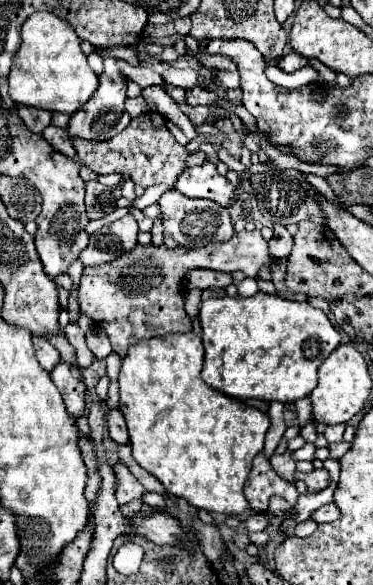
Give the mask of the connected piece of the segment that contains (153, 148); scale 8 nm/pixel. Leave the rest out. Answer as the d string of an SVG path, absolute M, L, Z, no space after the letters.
M142 113L126 127L126 131L118 133L108 141L88 141L88 139L72 139L72 145L78 153L78 159L88 165L98 175L120 173L124 179L134 181L136 185L150 187L156 183L164 183L174 187L178 175L186 169L188 151L180 145L174 135L166 127L166 119L160 113Z

